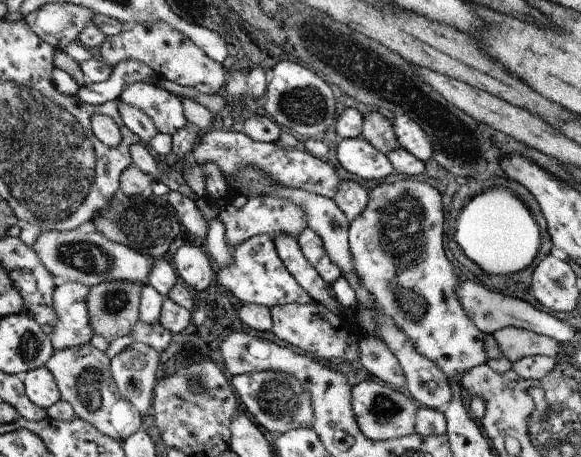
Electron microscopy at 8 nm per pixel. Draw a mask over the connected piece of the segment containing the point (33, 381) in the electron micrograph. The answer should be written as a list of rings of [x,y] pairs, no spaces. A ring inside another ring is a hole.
[[[46,366],[31,370],[23,377],[28,398],[40,408],[49,409],[61,400],[56,378]]]

